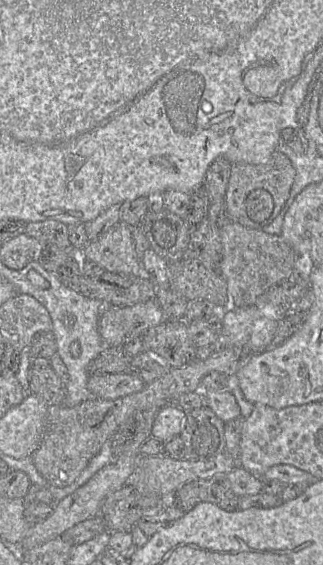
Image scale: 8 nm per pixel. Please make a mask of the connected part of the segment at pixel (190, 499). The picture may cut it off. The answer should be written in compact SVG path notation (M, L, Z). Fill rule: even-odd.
M226 475L186 483L173 495L173 503L185 513L202 502L216 504L225 511L239 509L239 497L231 490Z

